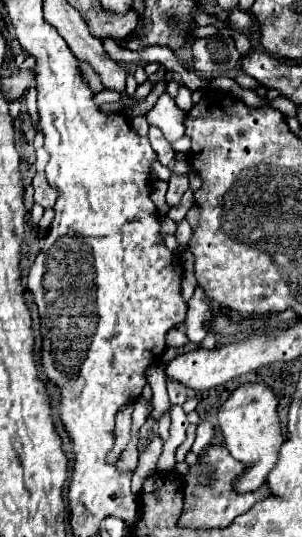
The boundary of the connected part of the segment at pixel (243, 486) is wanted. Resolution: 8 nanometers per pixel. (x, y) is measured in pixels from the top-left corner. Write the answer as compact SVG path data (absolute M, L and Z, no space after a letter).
M241 384L233 390L233 394L227 398L227 402L219 408L219 428L223 432L223 444L231 452L233 458L247 462L247 472L237 480L235 490L237 492L251 492L257 490L265 476L271 472L271 468L277 462L279 448L285 442L285 436L281 432L279 422L279 398L275 392L265 384Z

